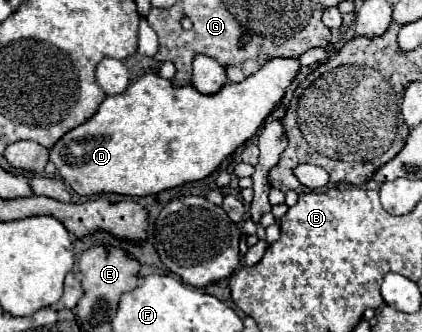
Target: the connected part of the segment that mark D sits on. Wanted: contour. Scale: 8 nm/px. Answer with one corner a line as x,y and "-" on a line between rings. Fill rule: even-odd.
274,57
268,59
260,71
246,77
240,83
226,83
218,93
204,95
192,85
176,87
172,81
162,79
158,73
146,73
120,95
106,97
98,111
76,129
68,131
54,147
50,161
54,161
60,177
78,195
96,193
118,193
130,197
154,195
190,181
200,181
208,177
218,165
232,155
240,145
252,139
264,119
282,101
288,85
300,73
300,61
294,57

